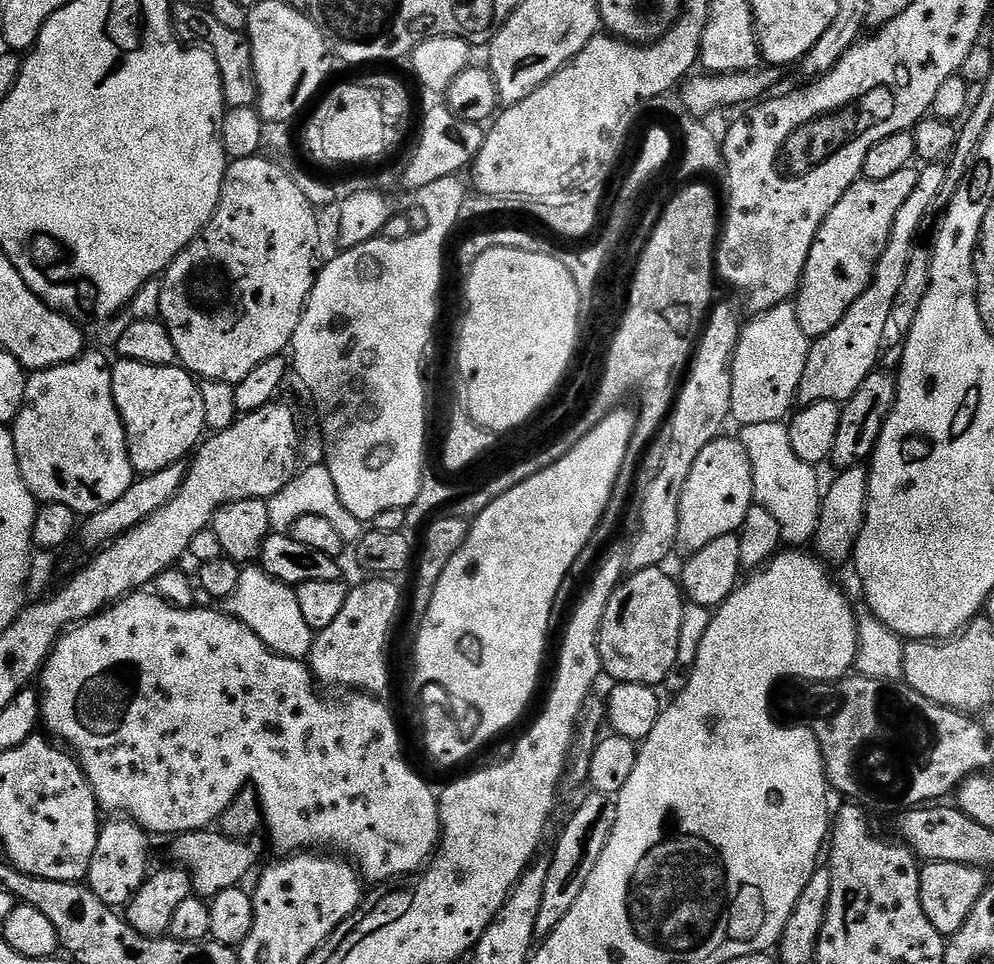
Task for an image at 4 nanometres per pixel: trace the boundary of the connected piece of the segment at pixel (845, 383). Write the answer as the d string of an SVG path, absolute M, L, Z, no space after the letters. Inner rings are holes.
M928 162L919 169L920 177L910 193L910 198L902 202L898 214L894 214L894 226L890 230L890 238L886 242L886 250L876 263L868 289L846 310L846 314L832 330L824 336L817 336L811 341L806 370L802 370L802 382L798 393L801 405L813 404L822 400L843 402L849 400L866 382L872 372L877 371L876 359L880 356L880 347L884 344L884 331L890 327L890 306L894 306L894 298L902 287L902 278L906 274L906 262L910 262L912 248L921 235L922 218L926 218L926 209L948 173L948 165L944 162Z

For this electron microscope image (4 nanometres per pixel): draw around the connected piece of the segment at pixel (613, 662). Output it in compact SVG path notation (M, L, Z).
M659 567L632 572L627 578L621 579L606 605L606 614L602 614L600 627L600 663L603 671L613 676L613 681L660 686L677 667L678 637L682 635L682 614L686 600L681 585L673 577L672 581L664 571L663 567Z

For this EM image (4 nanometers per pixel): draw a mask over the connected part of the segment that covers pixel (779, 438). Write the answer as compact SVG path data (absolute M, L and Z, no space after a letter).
M785 421L750 423L743 425L739 431L739 442L747 450L752 464L752 489L755 501L770 510L777 519L781 539L787 545L802 546L806 541L809 543L815 537L817 524L820 521L822 483L820 484L818 480L819 471L815 465L798 458L798 454L790 446L790 434Z

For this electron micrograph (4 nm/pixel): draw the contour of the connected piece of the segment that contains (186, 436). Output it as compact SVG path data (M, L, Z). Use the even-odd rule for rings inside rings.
M123 358L115 362L117 364L111 365L114 402L128 433L128 453L133 469L147 474L181 463L185 459L183 456L187 457L201 443L206 432L206 406L202 406L197 377L176 364L154 366Z

